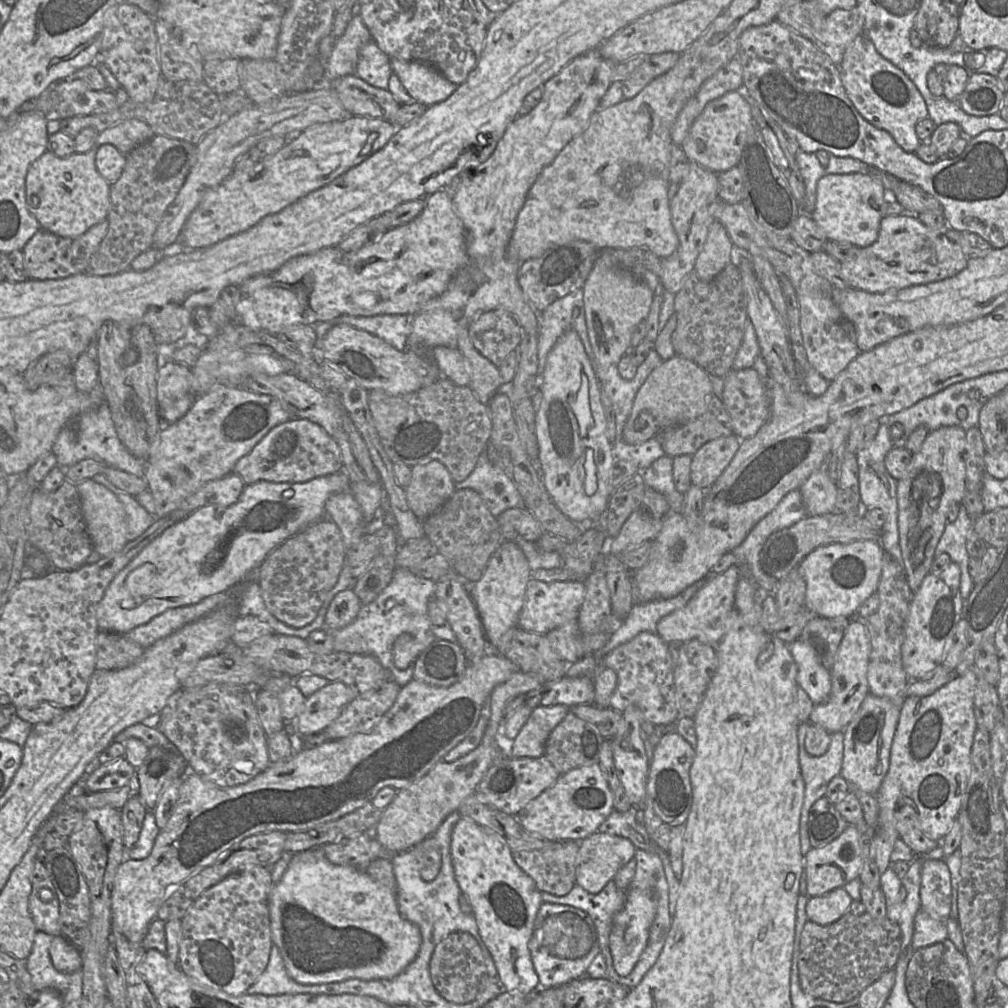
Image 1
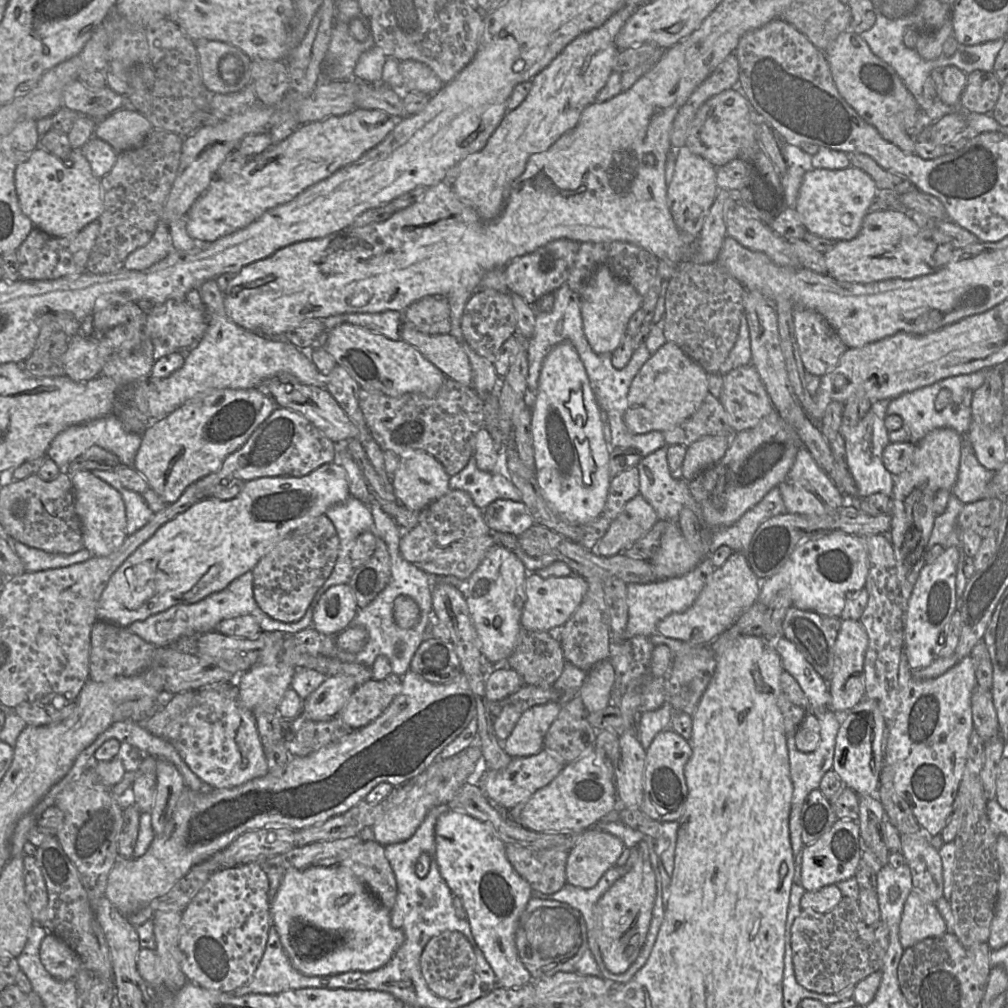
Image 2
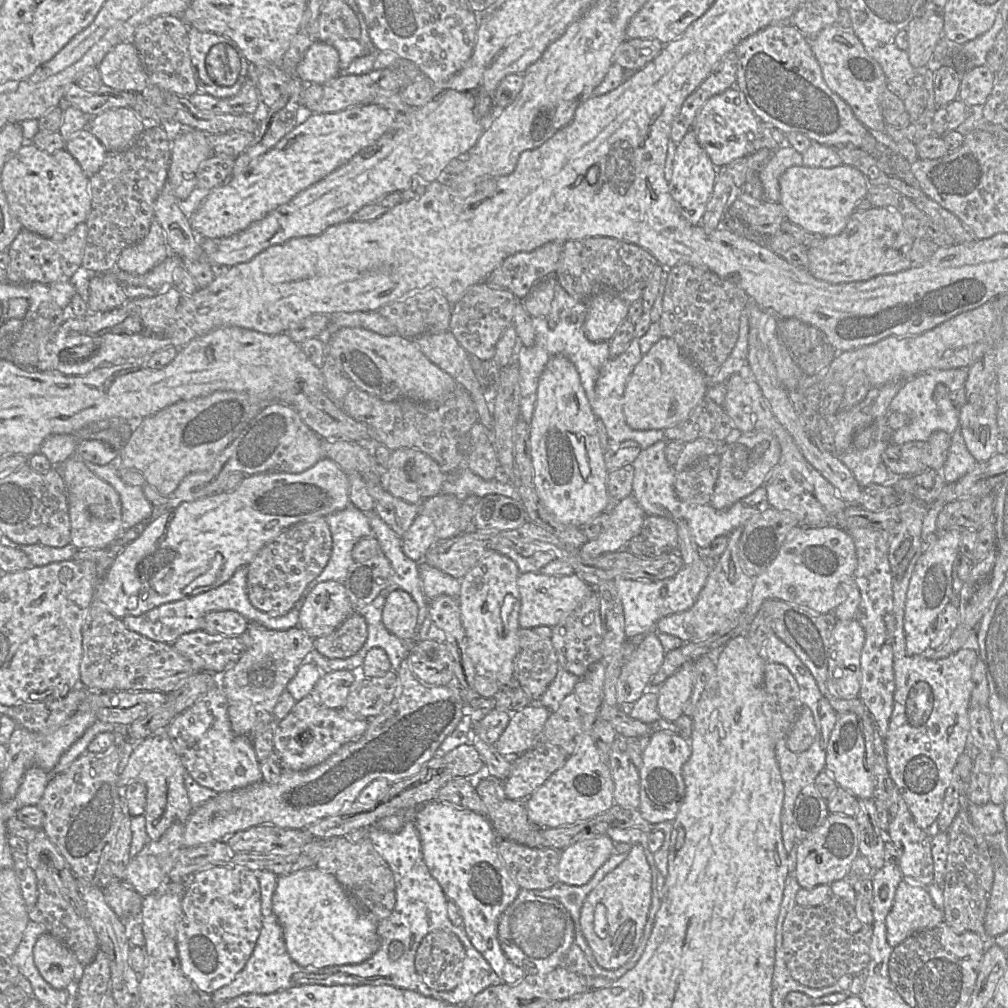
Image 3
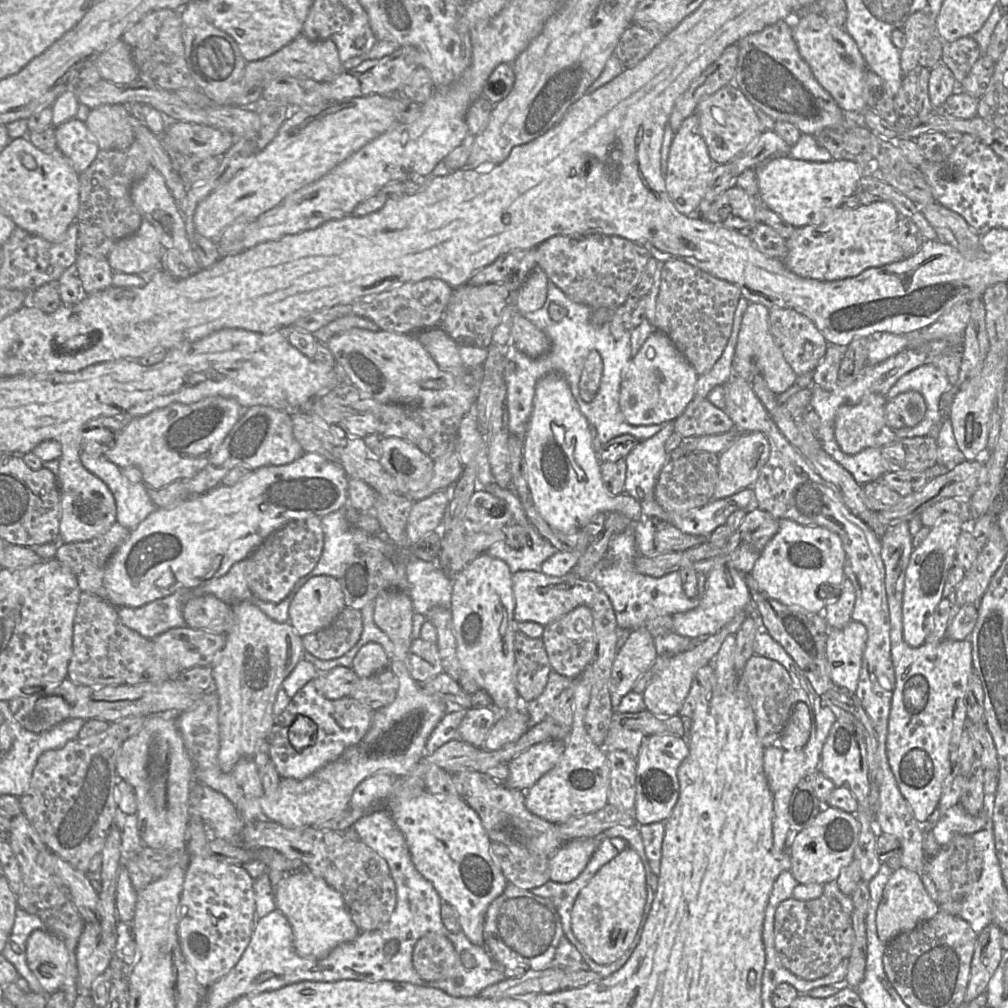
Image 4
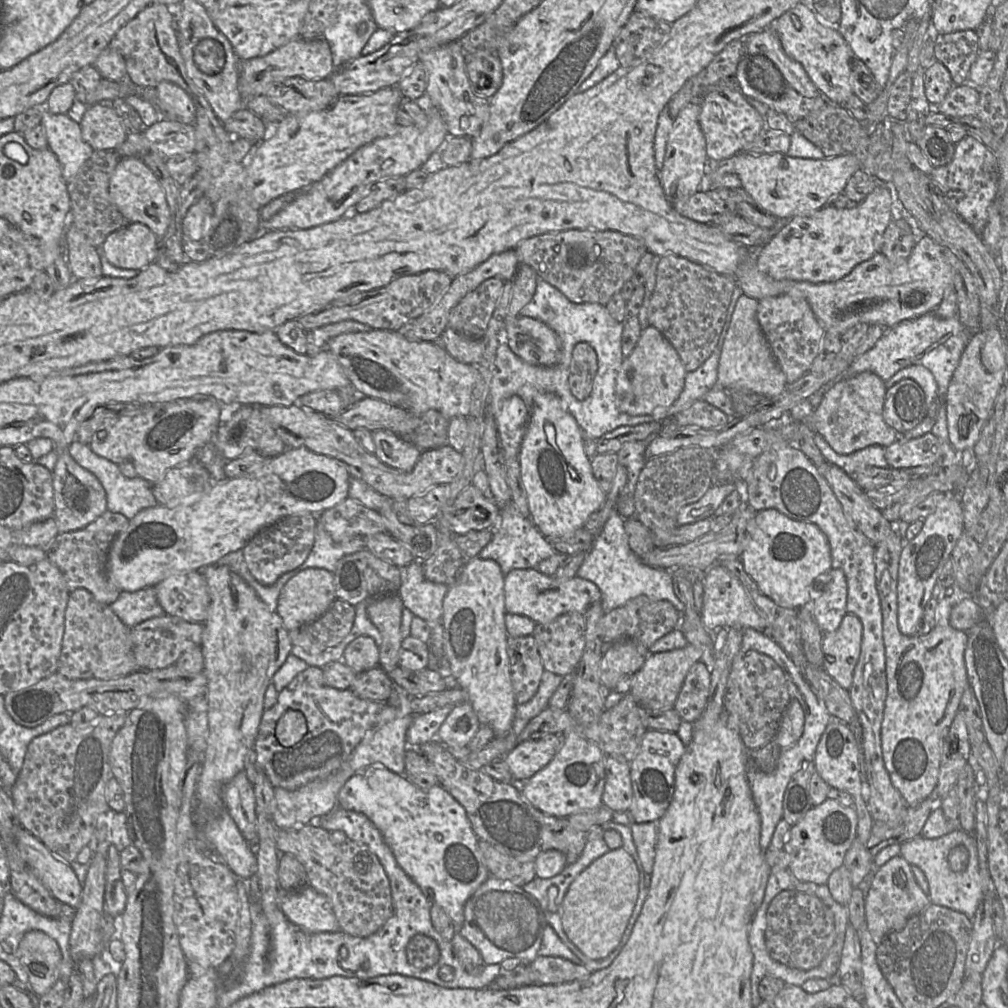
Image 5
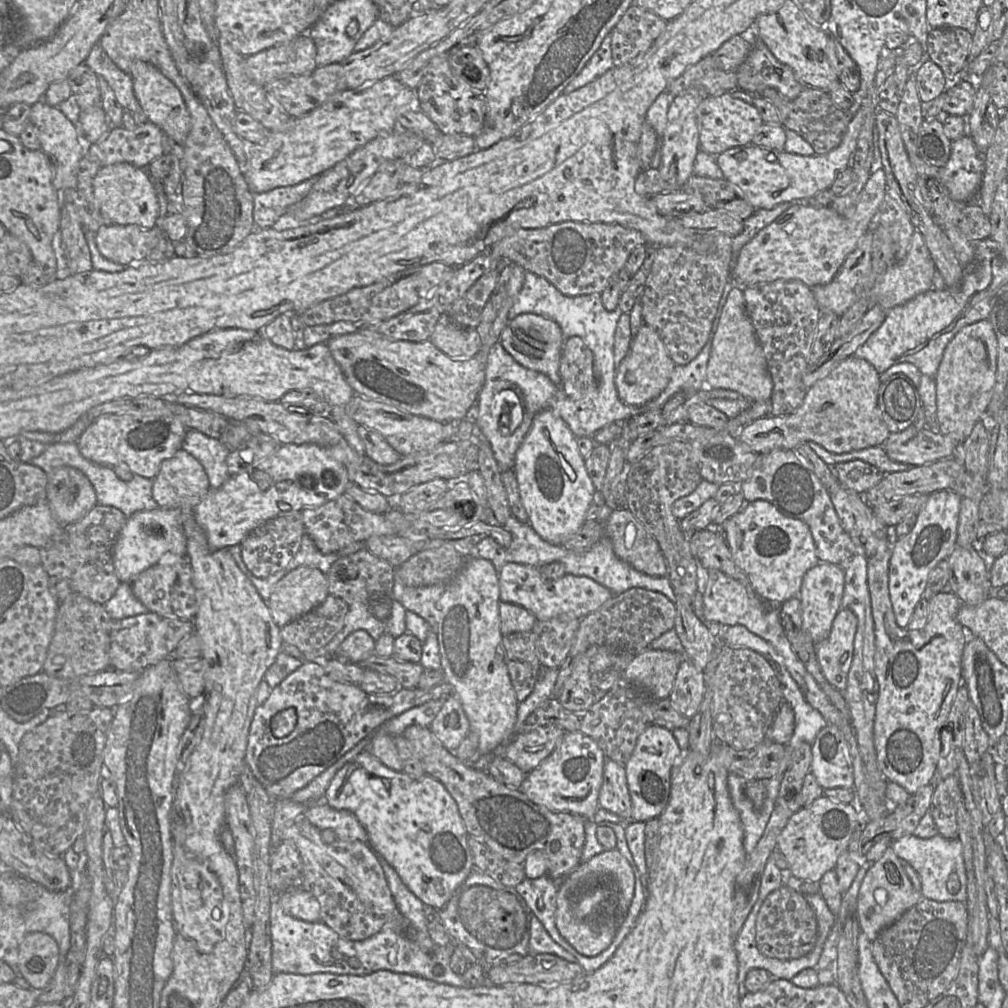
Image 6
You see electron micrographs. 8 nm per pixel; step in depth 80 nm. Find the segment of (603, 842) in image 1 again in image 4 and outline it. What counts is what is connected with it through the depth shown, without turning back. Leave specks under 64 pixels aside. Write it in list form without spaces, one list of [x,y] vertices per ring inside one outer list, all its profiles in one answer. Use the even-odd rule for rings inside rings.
[[[599,838],[578,839],[565,843],[549,858],[550,880],[569,883],[586,868],[596,851]]]

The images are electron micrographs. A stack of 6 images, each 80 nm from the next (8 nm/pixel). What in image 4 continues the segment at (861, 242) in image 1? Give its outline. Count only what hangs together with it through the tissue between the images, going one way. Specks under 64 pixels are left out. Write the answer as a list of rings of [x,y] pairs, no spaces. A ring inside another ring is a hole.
[[[789,155],[767,159],[755,167],[755,174],[758,199],[795,228],[821,224],[832,209],[840,207],[843,198],[854,194],[861,178],[859,166],[853,161],[810,162]]]

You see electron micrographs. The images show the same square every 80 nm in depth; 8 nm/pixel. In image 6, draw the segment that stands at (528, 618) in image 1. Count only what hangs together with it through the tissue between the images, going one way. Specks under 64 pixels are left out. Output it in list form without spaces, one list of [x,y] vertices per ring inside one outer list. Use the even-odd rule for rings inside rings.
[[[517,563],[503,566],[499,572],[499,589],[500,601],[521,606],[538,621],[562,616],[581,620],[615,596],[611,590],[588,577],[566,574],[556,581],[548,581],[542,577],[539,568]]]

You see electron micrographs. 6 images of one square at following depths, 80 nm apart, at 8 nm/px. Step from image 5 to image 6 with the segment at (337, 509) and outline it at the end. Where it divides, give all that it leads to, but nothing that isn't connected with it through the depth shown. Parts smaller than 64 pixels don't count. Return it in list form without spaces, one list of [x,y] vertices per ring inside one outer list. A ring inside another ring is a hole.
[[[345,494],[325,504],[301,511],[301,517],[308,535],[323,554],[337,552],[352,543],[367,541],[372,536],[398,536],[397,526],[384,514],[376,514],[362,508]]]

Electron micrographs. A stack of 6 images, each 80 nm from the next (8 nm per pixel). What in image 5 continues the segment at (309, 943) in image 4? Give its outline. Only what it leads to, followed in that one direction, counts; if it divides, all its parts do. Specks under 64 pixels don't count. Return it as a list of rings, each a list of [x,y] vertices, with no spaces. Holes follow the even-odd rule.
[[[308,885],[289,892],[281,891],[279,908],[292,924],[307,932],[340,931],[338,921],[333,913],[329,900]]]

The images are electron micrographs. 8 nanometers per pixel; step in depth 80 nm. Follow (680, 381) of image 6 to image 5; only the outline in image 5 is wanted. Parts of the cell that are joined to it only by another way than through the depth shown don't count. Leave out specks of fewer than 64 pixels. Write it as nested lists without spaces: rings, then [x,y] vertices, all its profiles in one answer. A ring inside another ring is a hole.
[[[723,327],[712,355],[699,368],[686,373],[684,388],[679,398],[672,405],[657,408],[653,414],[649,414],[652,415],[653,422],[662,422],[689,408],[717,384],[719,358],[727,329],[728,327]]]

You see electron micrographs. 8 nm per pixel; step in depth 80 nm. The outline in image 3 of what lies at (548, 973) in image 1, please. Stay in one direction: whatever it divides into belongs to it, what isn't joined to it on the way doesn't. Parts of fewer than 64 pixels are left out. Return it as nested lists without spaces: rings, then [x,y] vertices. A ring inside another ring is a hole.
[[[520,890],[515,900],[504,910],[498,922],[498,938],[501,949],[508,960],[524,970],[527,975],[541,975],[562,966],[562,960],[569,948],[575,943],[575,926],[569,911],[558,901],[535,896],[529,890]]]

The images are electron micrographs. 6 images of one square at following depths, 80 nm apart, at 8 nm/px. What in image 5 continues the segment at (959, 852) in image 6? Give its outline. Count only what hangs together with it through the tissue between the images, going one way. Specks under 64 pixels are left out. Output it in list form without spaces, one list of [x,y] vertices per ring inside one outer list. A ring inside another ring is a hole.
[[[956,830],[956,831],[953,831],[953,832],[949,833],[949,834],[947,834],[947,835],[944,835],[942,837],[936,838],[936,839],[926,839],[926,838],[923,838],[921,836],[917,836],[917,837],[914,837],[914,838],[910,839],[910,840],[905,841],[905,842],[900,844],[900,854],[899,855],[901,857],[903,857],[910,865],[916,866],[917,868],[919,868],[924,873],[924,875],[925,875],[925,877],[926,877],[926,879],[928,881],[928,884],[929,884],[928,897],[929,897],[932,904],[943,906],[943,907],[958,911],[960,913],[963,913],[971,921],[975,917],[975,915],[976,915],[978,909],[980,908],[980,906],[982,905],[987,893],[996,893],[996,889],[995,889],[995,886],[994,886],[994,883],[993,883],[993,880],[991,878],[989,868],[988,868],[988,852],[987,852],[987,864],[979,864],[978,852],[977,852],[977,842],[976,842],[976,839],[975,839],[973,834],[966,833],[966,832],[962,831],[962,830]],[[958,846],[965,847],[968,850],[968,854],[969,854],[968,865],[967,865],[966,869],[964,871],[962,871],[962,872],[954,872],[954,871],[952,871],[950,869],[950,866],[949,866],[949,854],[950,854],[952,849],[954,849],[955,847],[958,847]]]

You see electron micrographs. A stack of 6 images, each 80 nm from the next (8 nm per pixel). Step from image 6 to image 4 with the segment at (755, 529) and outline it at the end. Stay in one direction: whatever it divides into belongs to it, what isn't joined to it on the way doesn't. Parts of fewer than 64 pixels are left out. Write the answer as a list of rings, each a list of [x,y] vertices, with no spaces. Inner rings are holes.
[[[779,519],[779,530],[766,545],[750,574],[758,587],[785,605],[799,605],[811,612],[823,612],[835,598],[822,598],[818,589],[823,584],[840,585],[847,578],[844,574],[845,551],[840,537],[822,527],[798,524]]]

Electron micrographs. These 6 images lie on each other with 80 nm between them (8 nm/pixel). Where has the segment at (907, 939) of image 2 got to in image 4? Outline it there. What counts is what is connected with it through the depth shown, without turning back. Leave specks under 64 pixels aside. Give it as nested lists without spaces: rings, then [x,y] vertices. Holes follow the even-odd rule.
[[[899,867],[893,871],[887,881],[876,912],[878,937],[884,944],[888,944],[899,934],[911,931],[920,923],[933,918],[939,910],[939,905],[926,892],[920,875],[904,867]]]

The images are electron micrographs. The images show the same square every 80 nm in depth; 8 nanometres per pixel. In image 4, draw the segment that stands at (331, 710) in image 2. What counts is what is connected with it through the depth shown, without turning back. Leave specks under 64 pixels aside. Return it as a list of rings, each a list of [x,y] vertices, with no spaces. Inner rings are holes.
[[[337,666],[328,672],[322,672],[315,679],[317,690],[327,699],[337,700],[350,696],[359,677],[352,668]]]

